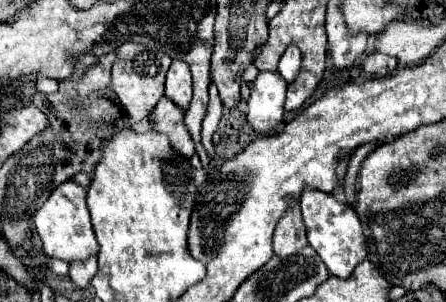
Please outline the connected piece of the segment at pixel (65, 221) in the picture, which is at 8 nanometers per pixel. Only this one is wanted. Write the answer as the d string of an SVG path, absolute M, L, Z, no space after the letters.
M67 180L53 190L49 200L35 212L33 224L35 224L35 232L43 242L45 254L51 258L77 262L99 254L99 244L93 234L89 208L87 208L87 188L79 186L73 180Z

